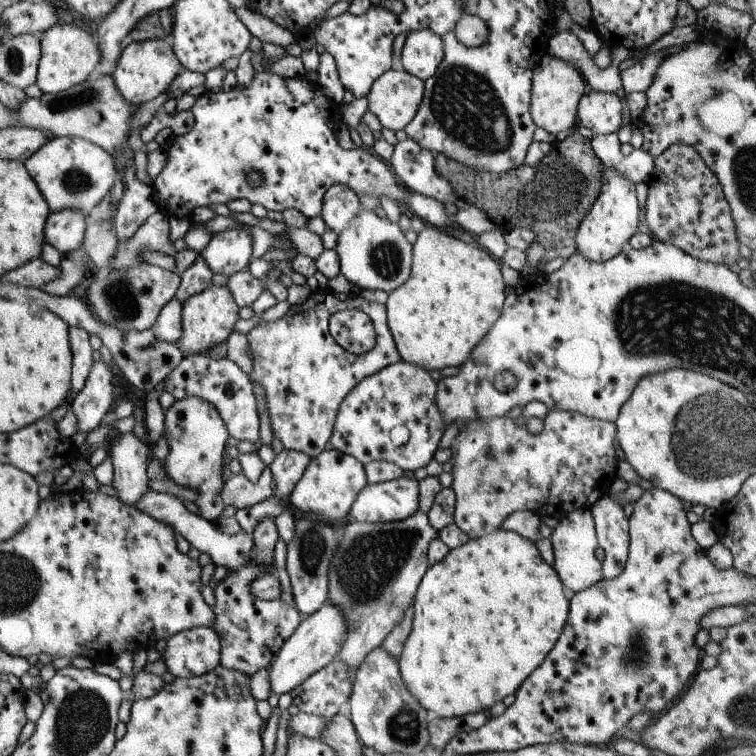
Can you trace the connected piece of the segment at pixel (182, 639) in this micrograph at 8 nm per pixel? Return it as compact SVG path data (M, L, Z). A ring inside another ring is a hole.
M193 627L176 632L166 640L161 660L175 679L201 676L219 664L219 649L213 629Z

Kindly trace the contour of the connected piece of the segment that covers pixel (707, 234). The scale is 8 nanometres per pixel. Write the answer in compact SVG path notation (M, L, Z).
M672 144L654 158L654 165L645 180L647 195L644 203L645 222L653 240L669 243L693 258L713 264L736 264L739 243L734 231L730 208L715 175L705 166L698 152L684 144Z

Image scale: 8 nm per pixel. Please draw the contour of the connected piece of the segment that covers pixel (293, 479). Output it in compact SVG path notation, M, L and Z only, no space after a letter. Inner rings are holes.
M283 449L276 454L268 465L275 481L275 492L272 496L289 496L310 462L310 456L294 450Z

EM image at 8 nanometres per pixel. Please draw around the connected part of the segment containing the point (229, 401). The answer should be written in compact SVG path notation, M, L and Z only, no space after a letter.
M199 353L189 354L181 359L165 378L165 388L174 400L188 396L196 396L210 402L224 420L229 436L236 440L255 442L259 438L257 429L259 420L255 411L255 398L251 391L250 378L231 360L211 359Z

